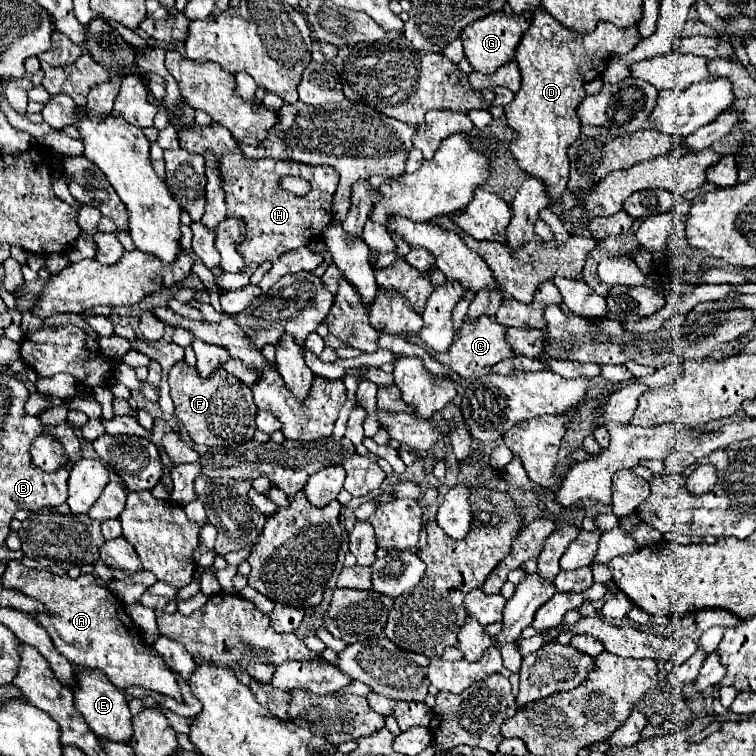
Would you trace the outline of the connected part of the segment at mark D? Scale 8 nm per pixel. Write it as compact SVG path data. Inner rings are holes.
M544 9L534 11L532 23L530 23L528 31L524 33L522 41L516 47L514 59L520 67L520 73L522 73L522 87L514 95L512 103L506 105L506 119L508 119L508 125L518 131L518 139L510 143L510 151L514 153L518 165L528 175L536 175L548 185L548 193L550 193L552 203L556 199L560 199L560 195L566 191L566 183L568 183L568 155L566 155L566 149L574 143L574 139L580 133L578 105L586 97L584 83L588 83L592 79L598 79L604 73L610 55L614 55L614 53L624 55L624 53L632 51L638 43L640 43L640 35L638 35L636 25L616 27L608 21L602 21L602 23L596 25L594 31L580 33L580 31L564 27L560 21L556 21Z

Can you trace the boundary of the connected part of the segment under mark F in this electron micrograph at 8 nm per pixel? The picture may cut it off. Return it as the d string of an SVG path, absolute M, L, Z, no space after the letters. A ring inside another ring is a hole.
M178 361L168 373L168 385L176 407L174 415L186 427L194 443L208 447L232 447L252 439L256 431L254 417L258 411L252 401L252 391L226 369L220 367L212 375L202 377L196 367Z

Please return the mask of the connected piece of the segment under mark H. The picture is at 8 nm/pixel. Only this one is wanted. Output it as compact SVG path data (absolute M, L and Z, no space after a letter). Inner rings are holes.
M194 123L188 131L180 131L180 145L192 153L204 153L210 149L216 153L220 163L220 173L224 179L226 191L226 207L228 215L246 219L248 231L246 239L240 245L240 253L244 259L262 263L276 261L284 251L290 251L298 245L308 245L312 239L318 239L322 229L332 223L332 195L338 187L338 171L332 167L308 167L304 163L288 161L288 159L250 159L242 153L240 143L234 135L220 127L200 127ZM282 175L300 175L311 183L311 190L304 197L290 195L280 189Z

